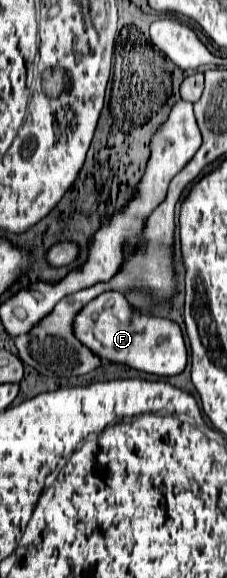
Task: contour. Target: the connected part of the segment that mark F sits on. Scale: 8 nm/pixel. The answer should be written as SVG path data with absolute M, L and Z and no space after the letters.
M116 291L102 293L94 301L90 301L74 319L74 333L102 359L122 363L150 375L180 375L188 363L188 349L180 325L170 319L138 313L126 301L126 297Z

